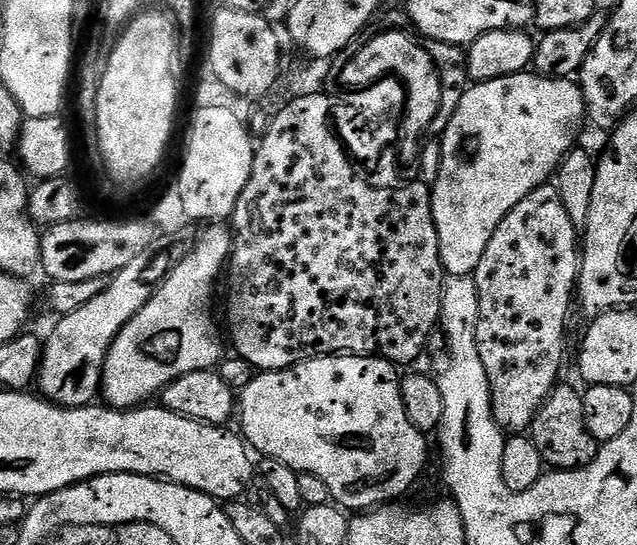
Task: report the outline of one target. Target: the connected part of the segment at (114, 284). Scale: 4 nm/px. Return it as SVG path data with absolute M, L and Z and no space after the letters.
M185 238L170 239L170 244L152 260L148 251L141 252L133 262L110 279L108 286L102 292L95 294L87 306L79 306L75 314L60 317L53 328L53 333L43 340L41 350L41 371L37 373L35 381L40 395L57 404L60 408L87 408L98 399L101 391L101 374L105 359L109 353L111 342L123 330L131 318L143 306L147 306L149 299L155 295L158 286L165 281L171 269L190 250L190 241Z

